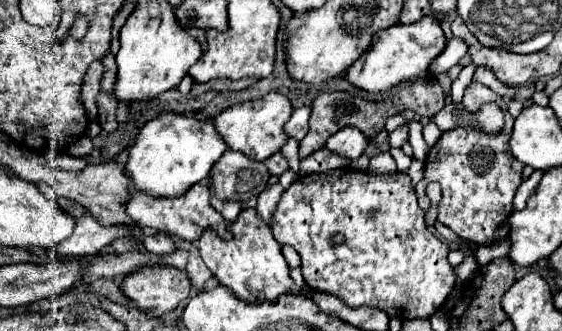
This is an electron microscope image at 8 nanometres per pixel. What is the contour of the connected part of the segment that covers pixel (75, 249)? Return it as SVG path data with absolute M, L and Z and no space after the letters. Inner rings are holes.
M56 198L60 210L70 214L76 220L74 232L70 238L60 242L58 246L50 248L54 256L84 256L84 254L98 254L106 244L116 238L124 238L130 230L122 230L122 226L102 226L94 220L94 216L74 200Z

